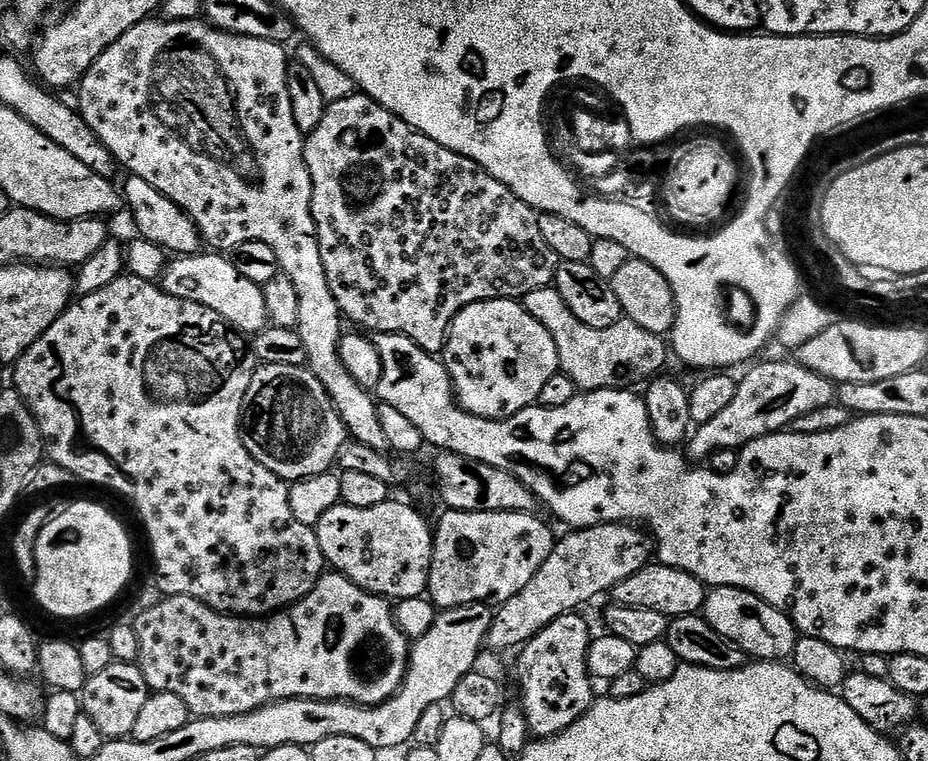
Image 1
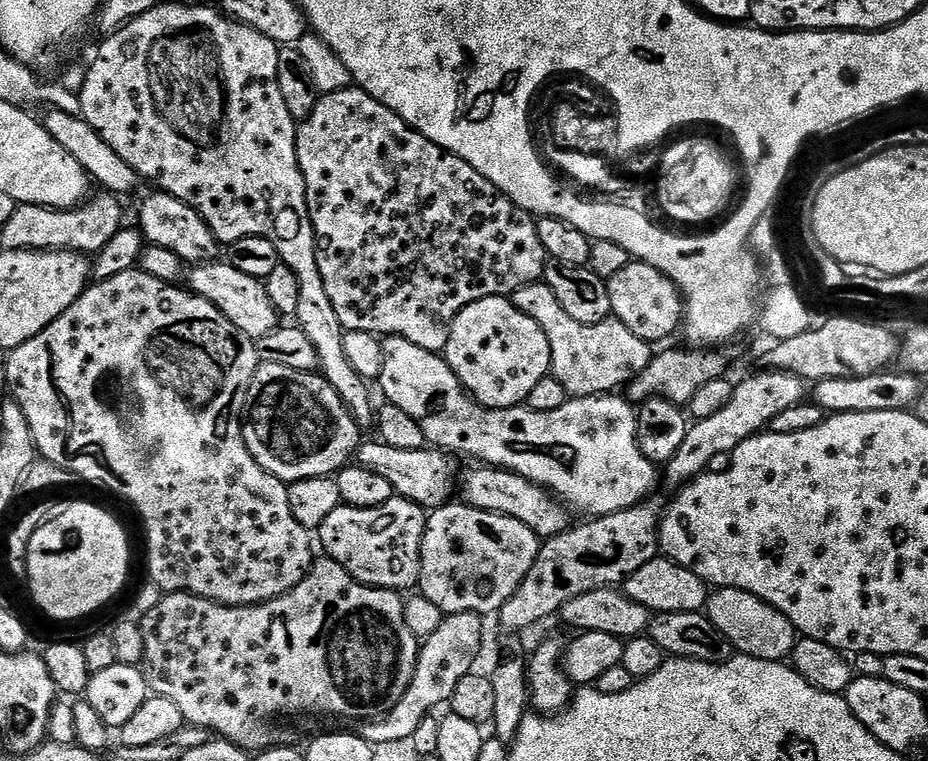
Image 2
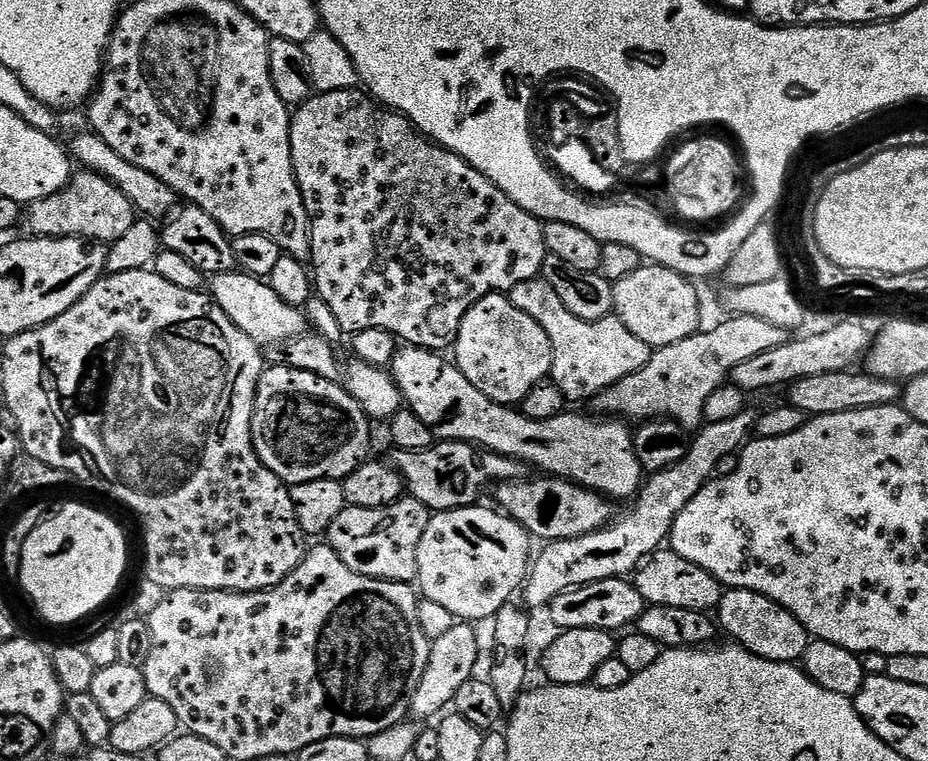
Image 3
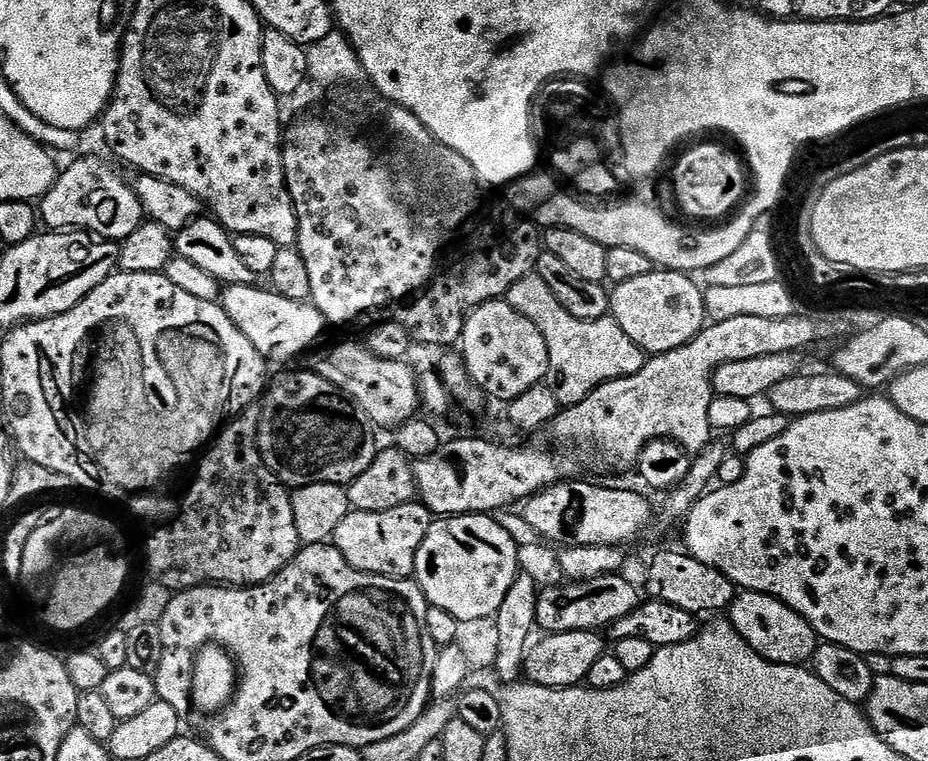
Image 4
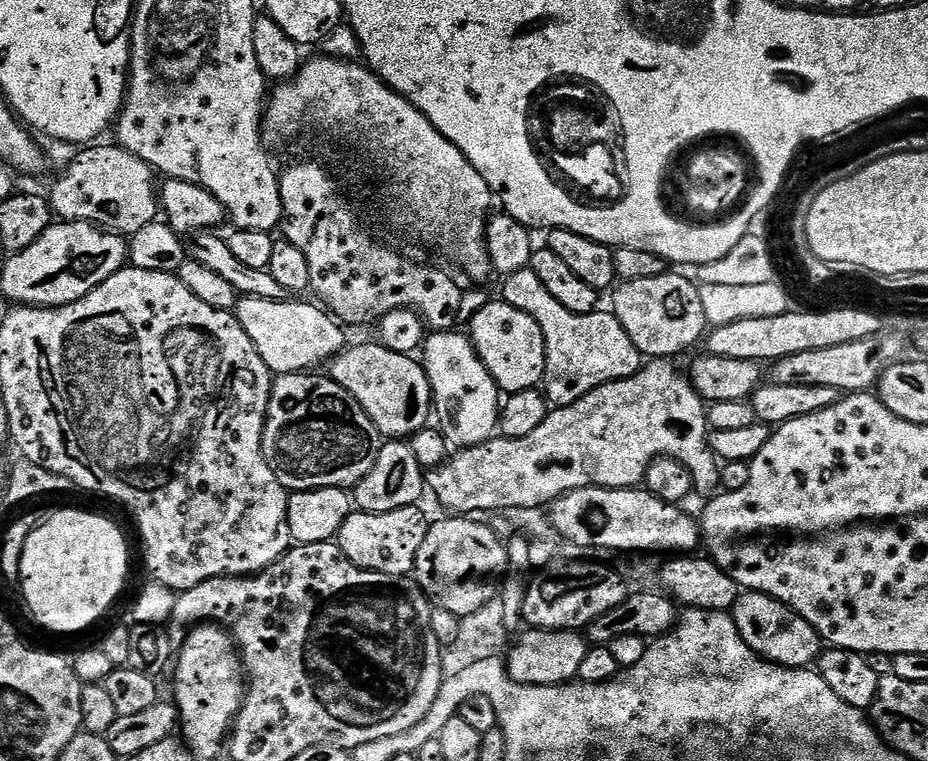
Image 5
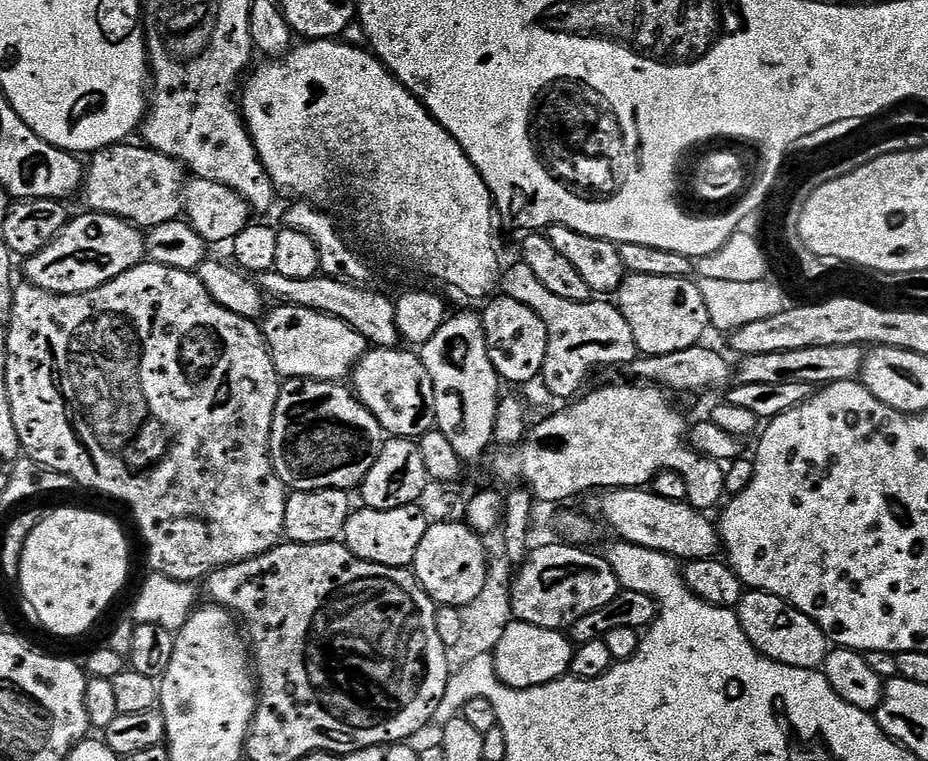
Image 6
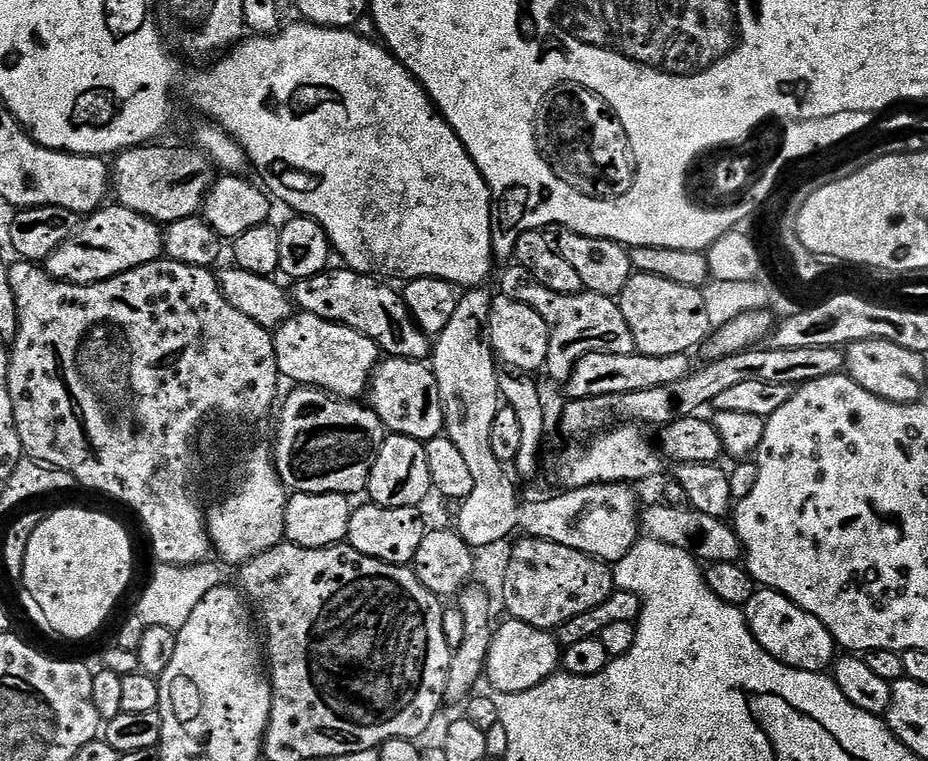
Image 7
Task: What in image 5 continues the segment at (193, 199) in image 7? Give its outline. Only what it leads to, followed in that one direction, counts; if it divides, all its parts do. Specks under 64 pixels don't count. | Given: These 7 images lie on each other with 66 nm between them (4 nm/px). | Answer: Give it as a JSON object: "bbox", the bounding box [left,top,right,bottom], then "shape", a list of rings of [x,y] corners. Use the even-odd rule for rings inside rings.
{"bbox":[50,143,158,238],"shape":[[[115,143],[99,144],[81,147],[72,165],[57,178],[50,191],[52,210],[61,221],[87,222],[130,238],[142,226],[157,223],[158,176],[142,158]]]}

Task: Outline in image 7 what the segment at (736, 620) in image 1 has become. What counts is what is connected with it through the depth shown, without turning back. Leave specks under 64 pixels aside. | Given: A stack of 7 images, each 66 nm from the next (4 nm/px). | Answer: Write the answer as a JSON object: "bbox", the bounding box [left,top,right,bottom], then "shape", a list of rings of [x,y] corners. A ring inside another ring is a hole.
{"bbox":[742,588,838,672],"shape":[[[760,588],[750,602],[744,604],[742,611],[762,650],[769,652],[778,662],[798,670],[824,672],[831,669],[837,659],[838,645],[830,630],[826,630],[814,614],[802,610],[802,606],[790,602],[790,598],[773,588]]]}

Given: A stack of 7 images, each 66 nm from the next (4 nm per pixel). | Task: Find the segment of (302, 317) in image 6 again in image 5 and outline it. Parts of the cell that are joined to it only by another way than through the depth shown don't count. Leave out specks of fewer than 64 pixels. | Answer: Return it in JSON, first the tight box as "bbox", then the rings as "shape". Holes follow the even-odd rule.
{"bbox":[234,296,346,376],"shape":[[[245,296],[234,309],[237,322],[246,330],[250,342],[254,342],[258,354],[262,354],[262,362],[266,362],[276,376],[319,369],[316,367],[323,360],[331,361],[346,347],[345,329],[323,307],[299,304],[296,300],[299,299],[267,300]]]}

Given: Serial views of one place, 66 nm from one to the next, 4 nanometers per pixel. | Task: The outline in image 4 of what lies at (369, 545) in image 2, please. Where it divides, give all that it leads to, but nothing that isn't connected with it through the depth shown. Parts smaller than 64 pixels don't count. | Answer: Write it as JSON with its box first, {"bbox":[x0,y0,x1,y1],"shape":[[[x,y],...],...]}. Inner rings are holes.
{"bbox":[334,502,433,578],"shape":[[[423,502],[394,506],[394,510],[381,512],[352,510],[338,522],[334,543],[342,558],[358,570],[375,576],[408,578],[416,571],[418,546],[422,546],[422,538],[426,538],[433,519],[431,510]]]}

